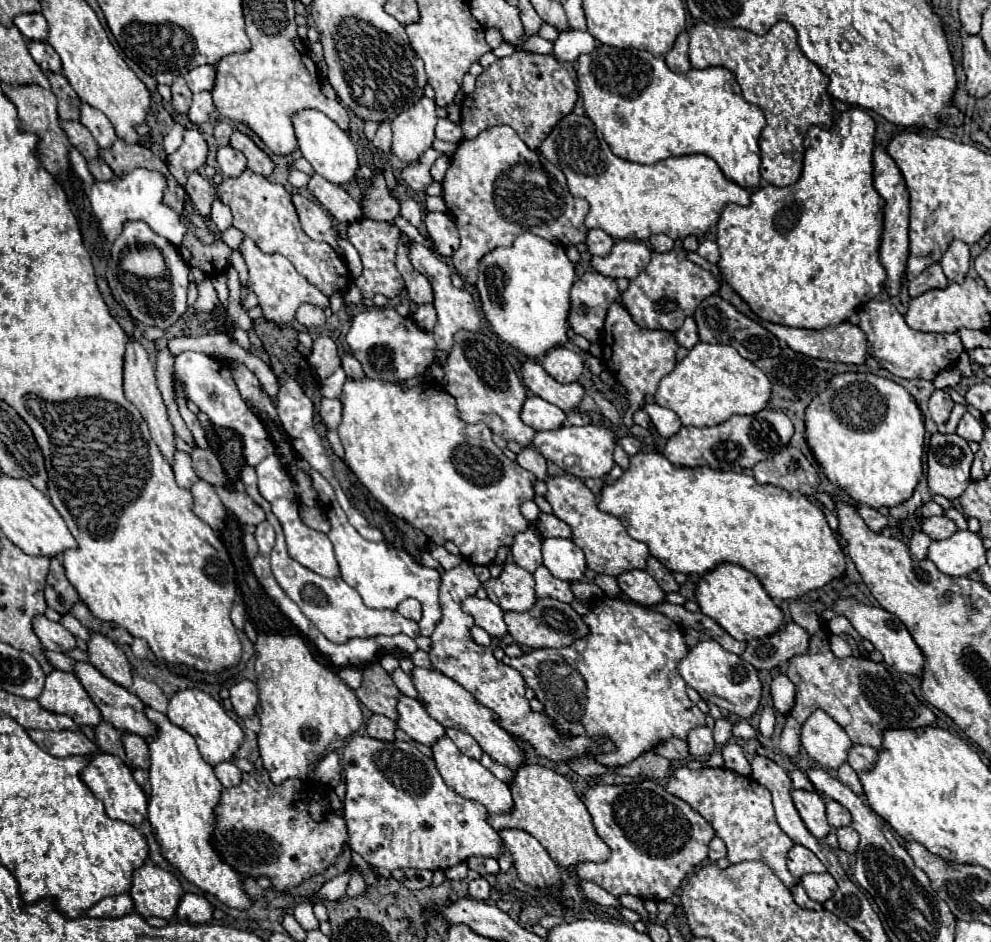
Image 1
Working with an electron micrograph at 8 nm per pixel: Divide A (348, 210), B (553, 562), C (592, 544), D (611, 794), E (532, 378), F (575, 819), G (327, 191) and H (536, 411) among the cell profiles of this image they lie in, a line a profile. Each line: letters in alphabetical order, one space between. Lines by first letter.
A G
B
C
D
E
F
H

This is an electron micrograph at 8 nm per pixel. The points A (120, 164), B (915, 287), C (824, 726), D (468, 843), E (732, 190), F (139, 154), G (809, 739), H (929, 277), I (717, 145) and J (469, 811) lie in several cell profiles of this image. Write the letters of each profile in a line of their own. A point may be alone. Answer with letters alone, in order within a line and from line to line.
A F
B H
C G
D J
E
I

